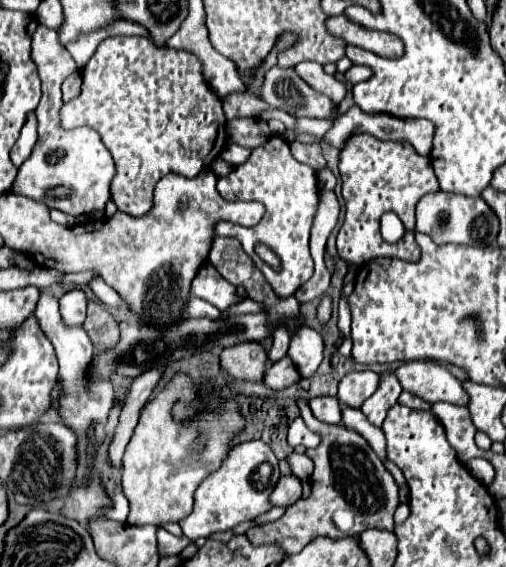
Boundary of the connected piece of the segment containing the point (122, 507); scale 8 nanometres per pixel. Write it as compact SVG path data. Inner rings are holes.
M122 493L112 495L112 507L108 511L104 511L104 517L116 519L116 521L126 521L126 515L128 515L128 499Z

